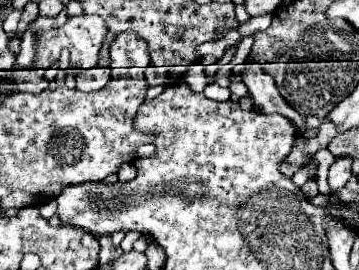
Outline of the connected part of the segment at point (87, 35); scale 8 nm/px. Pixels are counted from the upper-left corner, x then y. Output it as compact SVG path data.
M71 16L65 26L55 28L51 32L41 30L35 36L35 68L51 68L51 64L59 58L59 52L67 48L71 52L71 68L95 68L99 60L99 50L103 44L103 38L107 34L107 26L101 16Z

